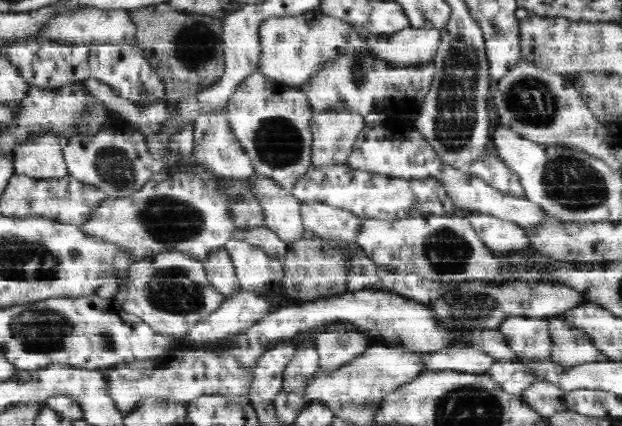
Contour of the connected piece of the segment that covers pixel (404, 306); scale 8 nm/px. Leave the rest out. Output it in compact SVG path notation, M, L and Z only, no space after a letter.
M349 291L343 293L341 297L331 297L331 299L319 299L315 303L303 303L303 305L289 305L281 307L275 313L268 313L265 319L254 322L253 327L248 327L239 335L229 335L231 339L227 341L229 355L235 356L236 363L241 368L249 368L253 371L262 355L271 348L274 348L281 341L288 341L297 336L299 331L305 329L321 329L321 325L345 321L345 323L355 323L363 331L371 335L381 335L385 341L393 345L403 345L409 351L439 351L451 345L471 345L477 349L483 349L487 355L499 360L517 359L513 349L507 345L506 338L499 329L483 329L481 331L469 331L468 329L457 329L449 331L443 325L437 323L433 317L431 309L427 309L421 303L403 299L399 295L391 295L385 291Z

